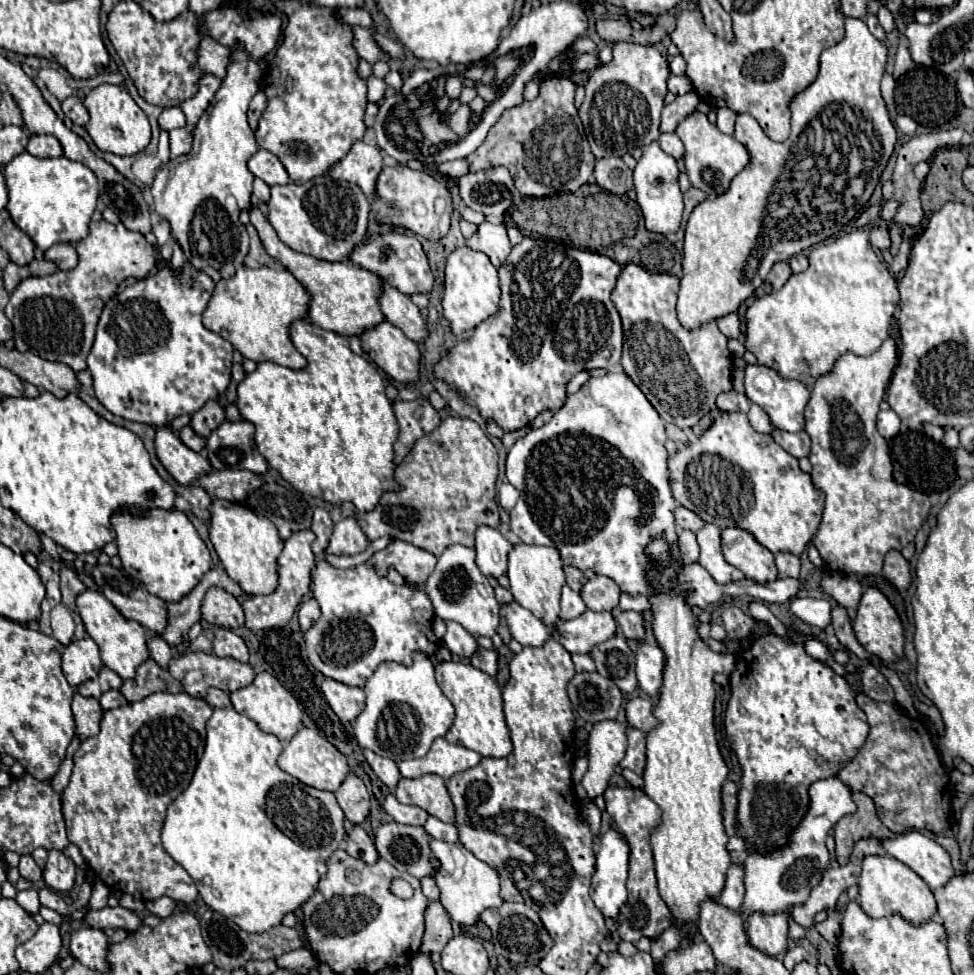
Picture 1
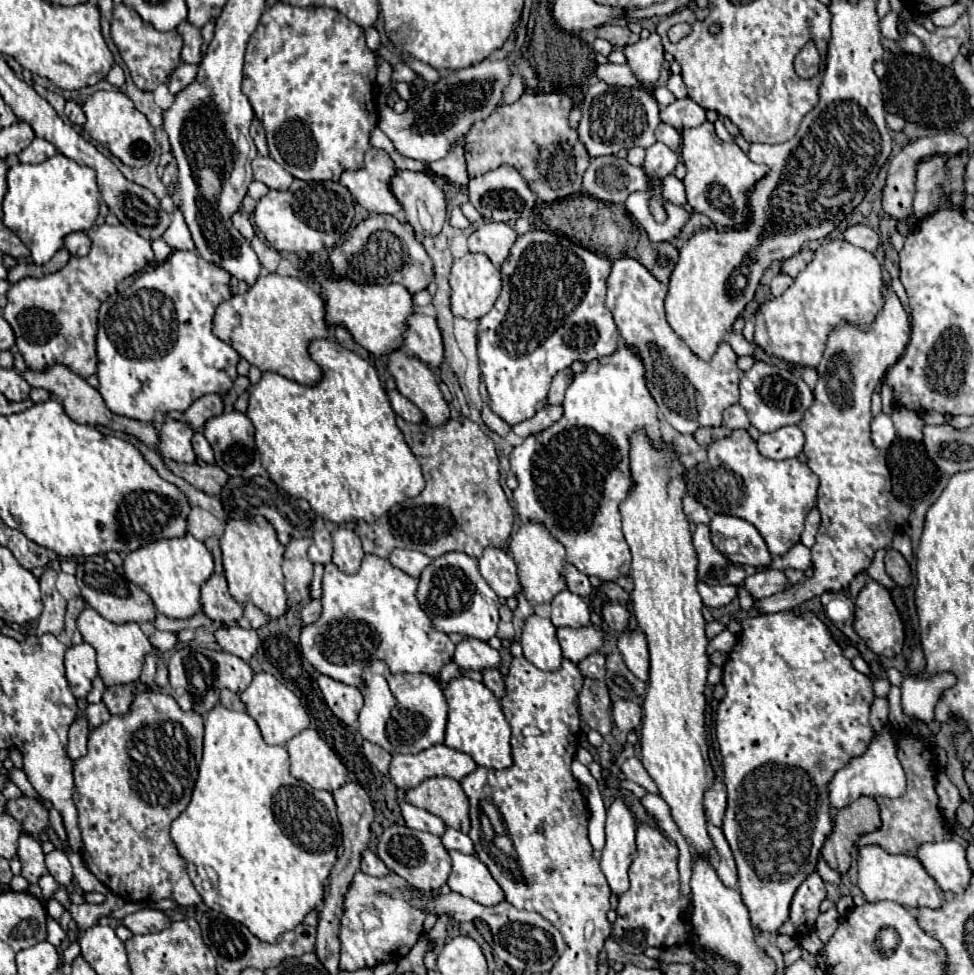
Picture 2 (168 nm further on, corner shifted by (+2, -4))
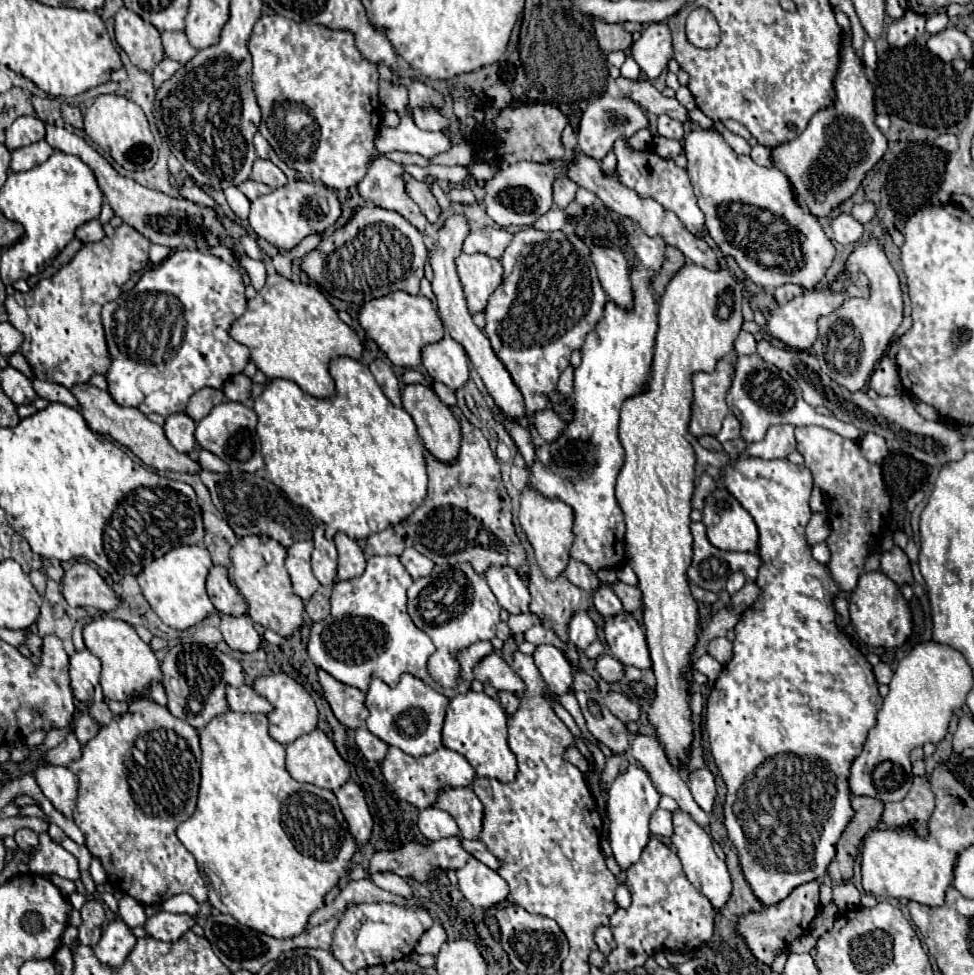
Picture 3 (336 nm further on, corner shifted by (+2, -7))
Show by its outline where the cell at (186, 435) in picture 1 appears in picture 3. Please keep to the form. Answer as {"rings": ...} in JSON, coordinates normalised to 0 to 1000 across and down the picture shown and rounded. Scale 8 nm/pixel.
{"rings":[[[203,461],[203,475],[207,477],[207,481],[220,483],[220,485],[234,485],[234,481],[236,481],[226,469],[222,469],[209,461]]]}

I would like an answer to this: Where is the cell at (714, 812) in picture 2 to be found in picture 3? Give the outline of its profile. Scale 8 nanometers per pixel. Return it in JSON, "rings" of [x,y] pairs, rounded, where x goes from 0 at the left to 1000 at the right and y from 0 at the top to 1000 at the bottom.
{"rings":[[[717,789],[708,795],[708,811],[713,822],[719,826],[721,832],[731,834],[731,826],[735,819],[735,805],[733,805],[733,795],[727,789]]]}

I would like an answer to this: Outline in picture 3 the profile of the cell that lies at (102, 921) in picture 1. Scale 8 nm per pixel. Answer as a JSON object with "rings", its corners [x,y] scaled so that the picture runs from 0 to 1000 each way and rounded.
{"rings":[[[162,934],[156,941],[150,943],[148,953],[154,961],[162,965],[181,965],[185,959],[189,959],[195,951],[199,949],[199,943],[195,938],[185,938],[185,936],[172,936],[172,934]]]}

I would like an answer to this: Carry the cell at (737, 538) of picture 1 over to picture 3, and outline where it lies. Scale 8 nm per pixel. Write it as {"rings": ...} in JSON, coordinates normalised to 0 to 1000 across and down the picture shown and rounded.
{"rings":[[[735,502],[727,508],[723,524],[737,524],[739,536],[727,538],[727,553],[741,565],[778,567],[778,543],[770,526],[745,504]]]}

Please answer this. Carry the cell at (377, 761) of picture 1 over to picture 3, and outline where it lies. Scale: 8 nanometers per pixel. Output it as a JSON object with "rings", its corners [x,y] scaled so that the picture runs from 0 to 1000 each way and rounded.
{"rings":[[[376,746],[366,748],[366,764],[372,770],[372,774],[384,783],[392,783],[396,770],[398,770],[398,764],[394,760],[390,760],[388,756],[384,756]]]}

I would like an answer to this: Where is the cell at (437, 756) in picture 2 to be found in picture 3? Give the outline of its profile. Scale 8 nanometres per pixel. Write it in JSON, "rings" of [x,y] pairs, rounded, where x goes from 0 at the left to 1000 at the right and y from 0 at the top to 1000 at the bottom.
{"rings":[[[400,766],[396,778],[392,781],[392,793],[394,793],[396,801],[402,805],[402,809],[407,811],[407,815],[411,819],[423,824],[429,830],[444,828],[446,819],[454,807],[480,807],[489,797],[489,791],[478,781],[478,776],[474,776],[472,772],[462,770],[458,766],[452,766],[446,772],[433,774],[429,778],[415,774],[409,766]]]}

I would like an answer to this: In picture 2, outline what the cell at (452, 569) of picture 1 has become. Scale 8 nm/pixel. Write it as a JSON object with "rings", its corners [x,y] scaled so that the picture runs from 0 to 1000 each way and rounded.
{"rings":[[[460,566],[444,574],[444,578],[429,593],[427,613],[450,648],[472,648],[491,656],[503,656],[509,650],[513,615],[495,593],[491,585],[491,574],[480,568]]]}

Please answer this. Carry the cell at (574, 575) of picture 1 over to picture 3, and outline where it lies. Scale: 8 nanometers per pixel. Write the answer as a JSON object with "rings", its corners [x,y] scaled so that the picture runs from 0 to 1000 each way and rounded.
{"rings":[[[587,573],[579,588],[581,588],[581,592],[585,594],[587,600],[591,600],[591,602],[595,602],[600,606],[612,606],[612,602],[616,602],[616,596],[614,596],[612,588],[606,582],[602,582],[600,577],[595,577],[595,575]]]}

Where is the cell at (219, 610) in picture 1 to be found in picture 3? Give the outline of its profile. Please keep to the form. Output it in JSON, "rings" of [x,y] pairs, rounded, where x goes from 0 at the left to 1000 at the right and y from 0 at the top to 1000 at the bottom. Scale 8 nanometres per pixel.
{"rings":[[[218,582],[214,596],[211,596],[214,612],[218,614],[218,621],[222,627],[230,631],[251,631],[253,629],[253,618],[242,606],[242,602],[234,594],[232,582]]]}

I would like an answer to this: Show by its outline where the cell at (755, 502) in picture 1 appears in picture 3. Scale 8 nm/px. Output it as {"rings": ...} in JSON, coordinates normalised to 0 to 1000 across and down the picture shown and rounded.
{"rings":[[[758,469],[756,473],[749,473],[749,477],[745,477],[741,481],[739,487],[739,497],[756,510],[756,514],[772,528],[778,547],[780,547],[780,555],[778,555],[778,569],[782,573],[782,582],[778,586],[778,594],[776,598],[782,604],[782,610],[778,612],[778,616],[772,621],[772,625],[768,625],[760,639],[756,641],[756,655],[754,655],[754,672],[752,676],[743,682],[739,694],[735,696],[735,701],[731,703],[731,711],[727,715],[725,721],[725,746],[727,746],[727,758],[729,758],[729,770],[731,776],[735,781],[735,787],[745,803],[745,824],[743,824],[743,846],[747,852],[747,861],[754,865],[756,873],[758,873],[758,881],[760,881],[760,889],[762,895],[766,899],[766,906],[772,910],[772,916],[776,918],[776,922],[784,928],[797,928],[803,922],[807,922],[819,908],[842,902],[848,895],[850,885],[854,883],[856,875],[858,875],[858,865],[867,852],[867,848],[871,846],[871,842],[875,840],[877,832],[873,828],[873,811],[871,811],[871,795],[873,795],[873,783],[877,776],[881,776],[881,772],[885,770],[885,764],[889,760],[891,750],[899,744],[899,729],[903,729],[903,721],[906,715],[901,711],[901,701],[897,696],[895,690],[895,682],[889,678],[889,674],[873,659],[873,655],[860,647],[858,639],[856,639],[856,623],[854,616],[856,612],[862,608],[858,598],[852,592],[852,586],[844,579],[844,602],[836,602],[838,592],[840,592],[840,577],[834,573],[832,569],[832,561],[828,559],[825,553],[825,541],[830,538],[834,526],[832,526],[832,508],[834,508],[834,485],[830,483],[828,477],[815,477],[809,471],[795,471],[795,473],[784,473],[784,471],[774,471],[774,469]]]}

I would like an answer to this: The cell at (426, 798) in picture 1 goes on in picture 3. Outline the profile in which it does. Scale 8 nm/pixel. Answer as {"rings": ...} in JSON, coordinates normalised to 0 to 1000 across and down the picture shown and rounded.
{"rings":[[[483,807],[452,809],[446,828],[460,832],[466,838],[476,861],[491,861],[495,850],[495,824]]]}

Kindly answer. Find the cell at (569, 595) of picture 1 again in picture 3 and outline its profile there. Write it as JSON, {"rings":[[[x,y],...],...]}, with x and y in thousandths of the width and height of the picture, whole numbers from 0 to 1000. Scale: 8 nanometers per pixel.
{"rings":[[[591,627],[591,631],[587,631],[583,653],[595,668],[600,668],[612,655],[612,641],[602,627]]]}

